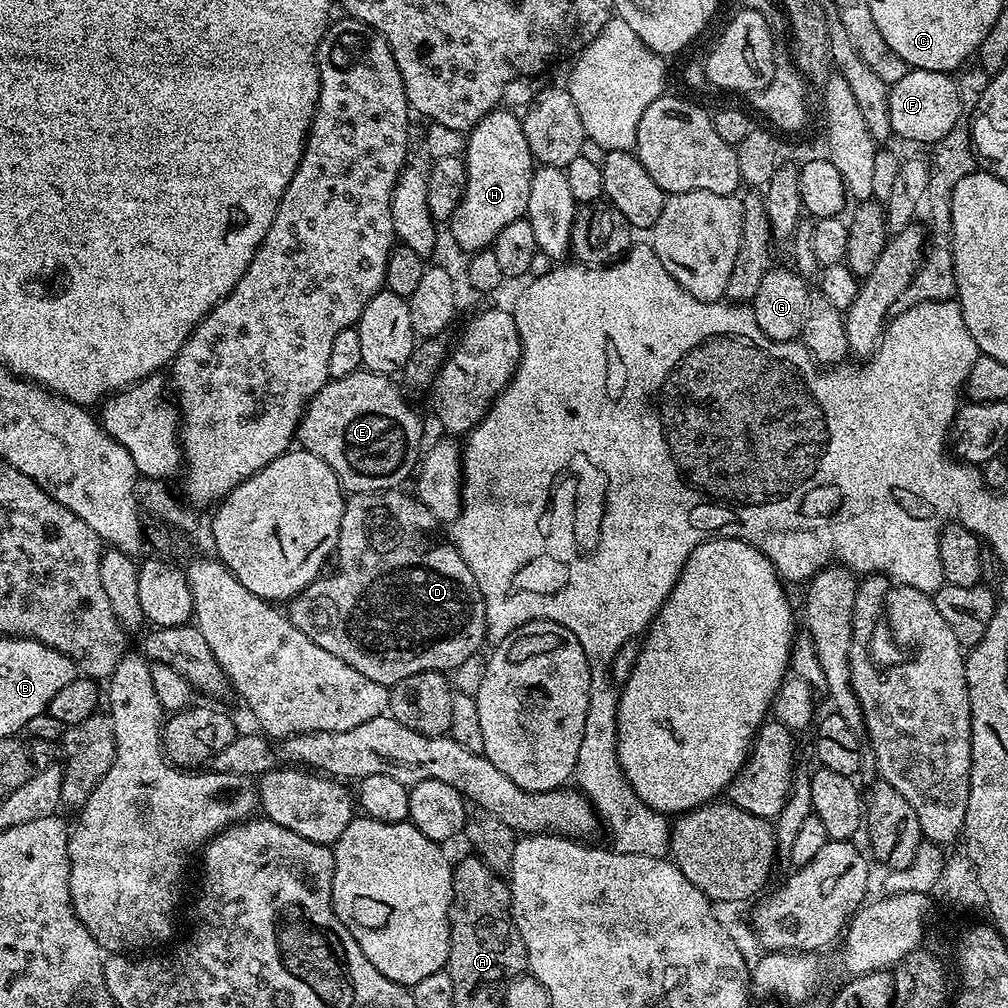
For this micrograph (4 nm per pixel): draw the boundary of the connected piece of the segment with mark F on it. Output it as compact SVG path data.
M921 68L909 70L897 84L889 87L888 105L893 133L897 137L900 135L904 140L913 140L916 144L927 146L933 146L950 133L962 115L957 81L947 72Z

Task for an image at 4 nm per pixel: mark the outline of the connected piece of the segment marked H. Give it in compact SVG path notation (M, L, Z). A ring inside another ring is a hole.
M503 110L486 114L471 128L466 136L462 157L466 166L465 192L457 208L452 212L450 226L453 242L464 251L464 254L471 254L491 249L498 234L502 234L503 228L510 226L510 222L525 219L534 159L526 142L526 134L523 133L521 117Z

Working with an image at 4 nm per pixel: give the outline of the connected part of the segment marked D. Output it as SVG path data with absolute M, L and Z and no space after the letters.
M389 490L387 492L358 492L349 495L344 502L344 513L340 523L339 547L344 548L344 565L333 576L325 575L315 580L309 588L301 592L287 605L286 615L310 642L318 642L322 650L334 654L334 658L342 658L346 666L354 666L358 674L366 674L366 678L385 686L402 682L402 678L410 678L410 674L419 672L451 673L451 668L460 668L483 644L488 640L488 627L486 626L486 602L482 598L482 590L478 590L478 578L470 574L470 566L462 558L462 554L451 542L445 544L428 545L428 531L437 527L437 520L426 510L426 506L415 495L404 493L404 490Z

